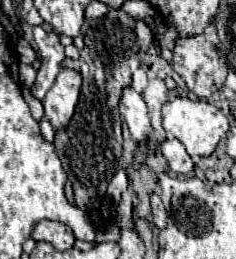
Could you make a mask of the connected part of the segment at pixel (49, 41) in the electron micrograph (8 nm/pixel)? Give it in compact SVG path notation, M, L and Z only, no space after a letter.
M34 27L34 41L38 45L42 67L38 69L38 77L32 87L32 95L38 99L44 99L44 95L54 85L56 75L62 69L60 63L64 61L64 47L60 45L56 33L46 33L42 27Z

